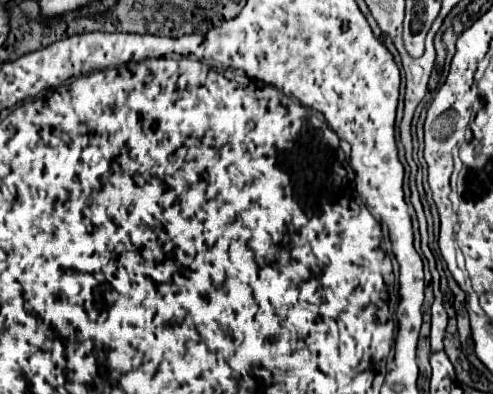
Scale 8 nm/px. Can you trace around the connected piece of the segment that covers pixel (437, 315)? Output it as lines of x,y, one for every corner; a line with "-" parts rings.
437,299
435,305
431,307
433,317
431,317
431,351
441,351
443,349
443,335
445,335
445,327
447,327
447,313
441,305
441,301

